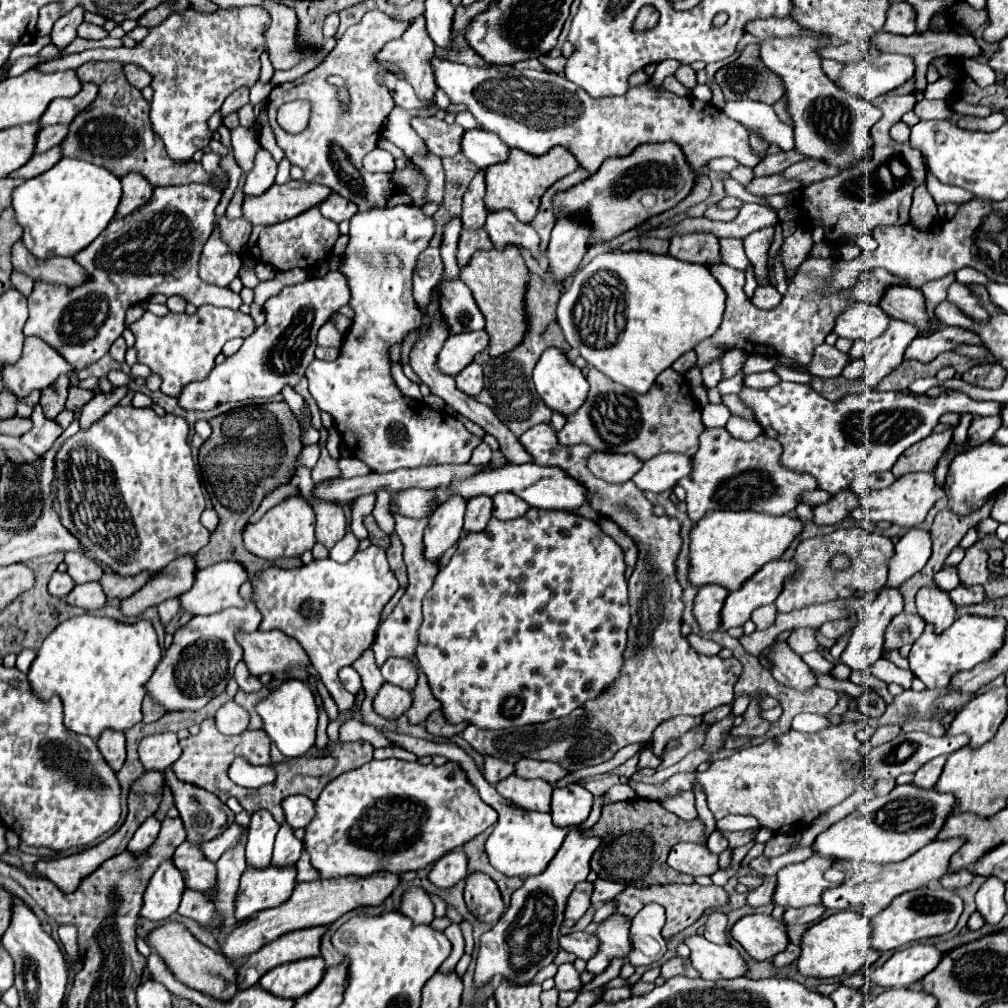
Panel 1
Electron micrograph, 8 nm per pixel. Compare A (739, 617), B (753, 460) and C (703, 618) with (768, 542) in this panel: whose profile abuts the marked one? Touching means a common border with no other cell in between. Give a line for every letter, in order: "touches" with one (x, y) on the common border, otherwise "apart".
A: touches (753, 574)
B: touches (765, 513)
C: touches (715, 585)

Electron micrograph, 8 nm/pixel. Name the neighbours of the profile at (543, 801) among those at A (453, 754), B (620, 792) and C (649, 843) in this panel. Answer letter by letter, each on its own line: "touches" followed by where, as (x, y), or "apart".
A: touches (518, 805)
B: apart
C: apart

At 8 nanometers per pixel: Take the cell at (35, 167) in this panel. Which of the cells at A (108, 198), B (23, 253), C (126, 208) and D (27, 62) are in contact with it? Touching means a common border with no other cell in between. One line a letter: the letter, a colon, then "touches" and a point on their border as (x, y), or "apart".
A: touches (43, 172)
B: apart
C: apart
D: apart

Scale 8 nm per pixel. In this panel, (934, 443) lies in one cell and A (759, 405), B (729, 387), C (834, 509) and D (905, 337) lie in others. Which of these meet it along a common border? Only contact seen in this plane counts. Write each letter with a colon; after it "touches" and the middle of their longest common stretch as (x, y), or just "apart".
A: touches (909, 447)
B: apart
C: apart
D: apart

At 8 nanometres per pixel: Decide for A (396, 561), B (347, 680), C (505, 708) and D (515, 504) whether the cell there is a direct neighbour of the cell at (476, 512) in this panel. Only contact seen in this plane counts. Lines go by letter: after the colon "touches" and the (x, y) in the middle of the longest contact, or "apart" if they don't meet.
A: apart
B: apart
C: touches (482, 529)
D: touches (492, 507)

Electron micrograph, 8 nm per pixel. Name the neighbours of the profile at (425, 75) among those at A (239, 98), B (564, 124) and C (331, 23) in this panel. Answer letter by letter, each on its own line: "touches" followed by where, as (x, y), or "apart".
A: apart
B: touches (432, 71)
C: apart

